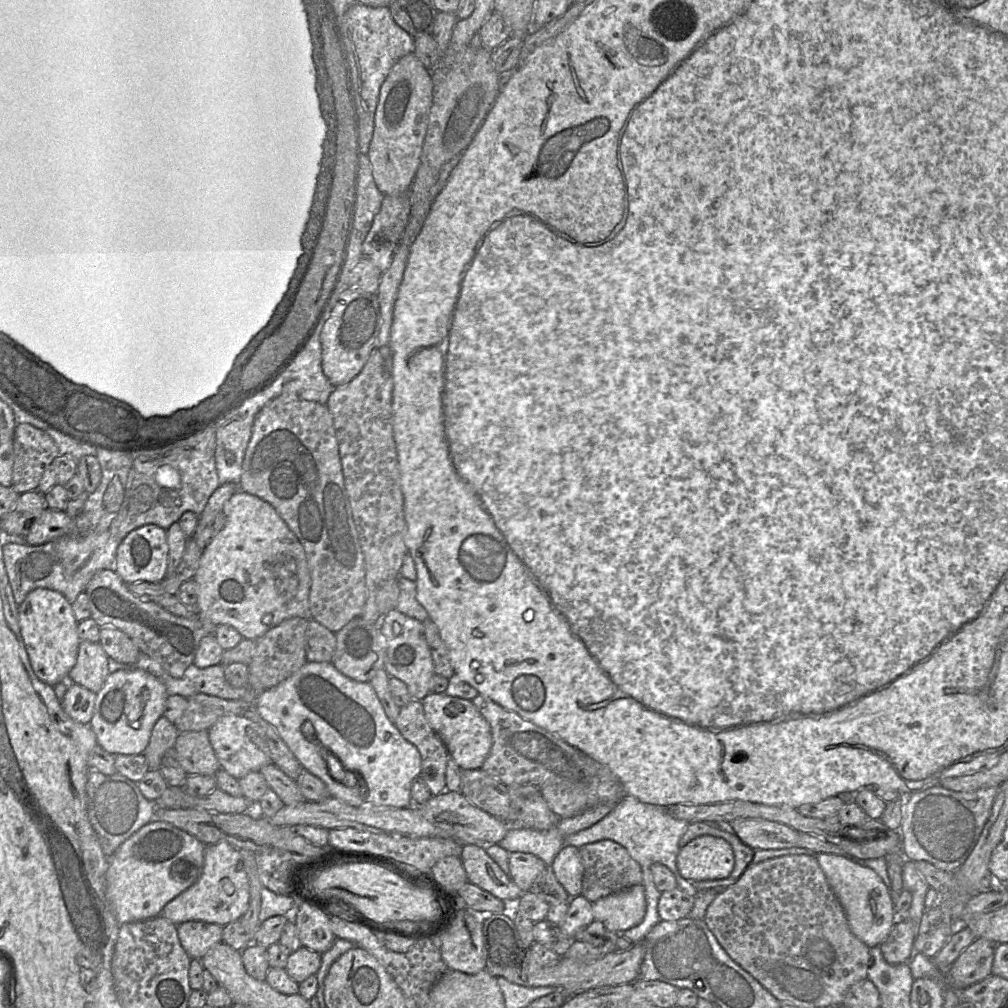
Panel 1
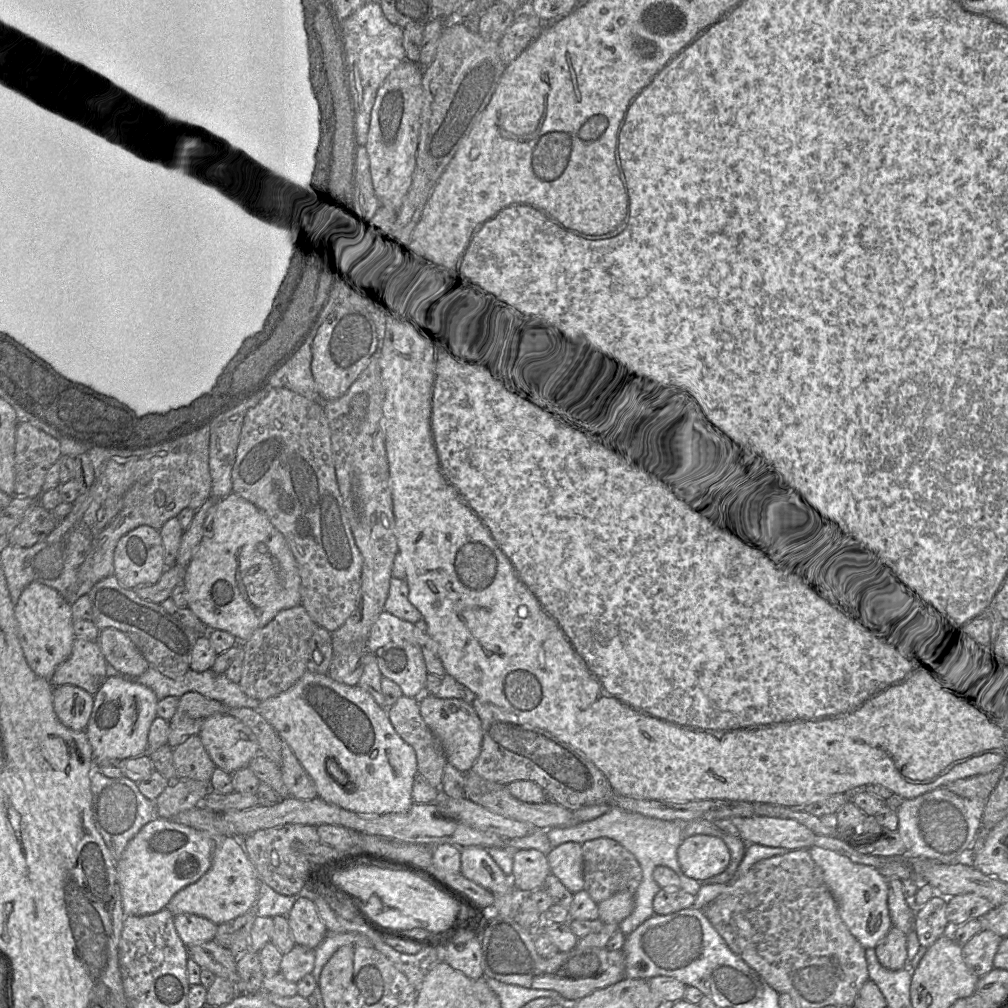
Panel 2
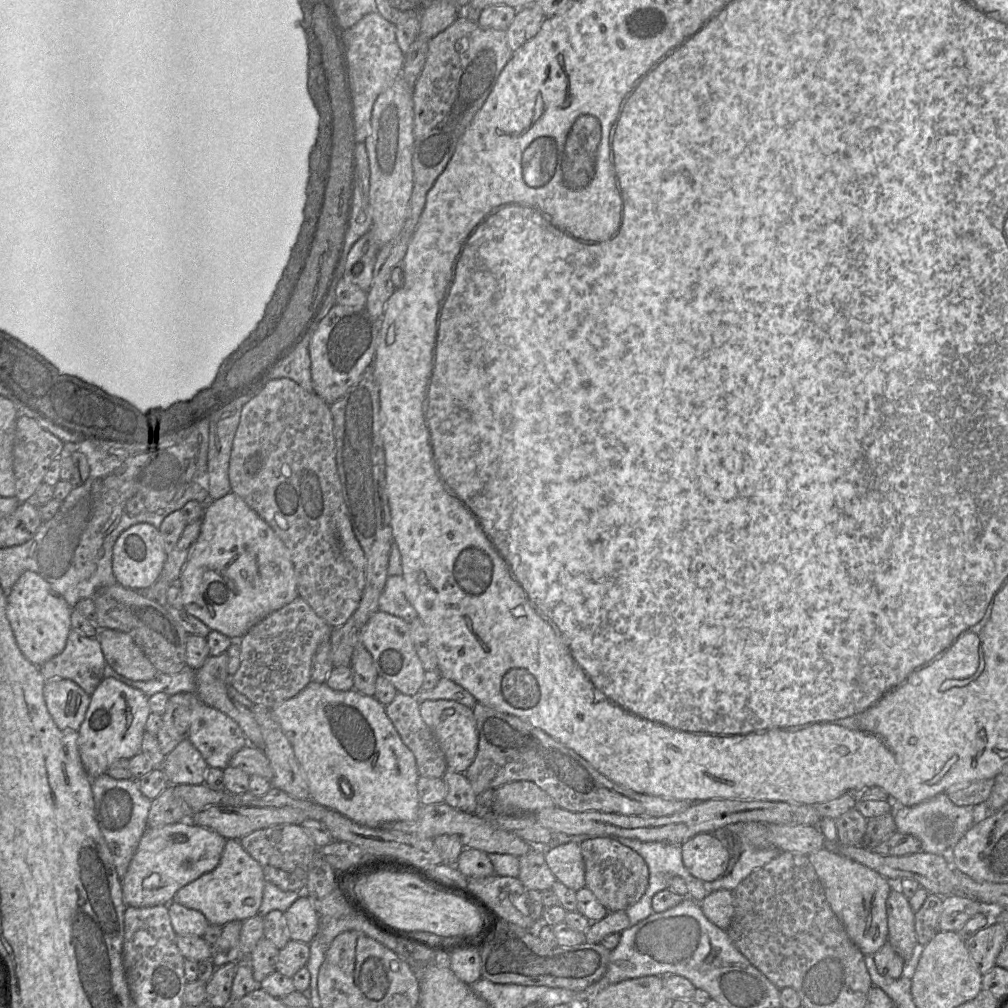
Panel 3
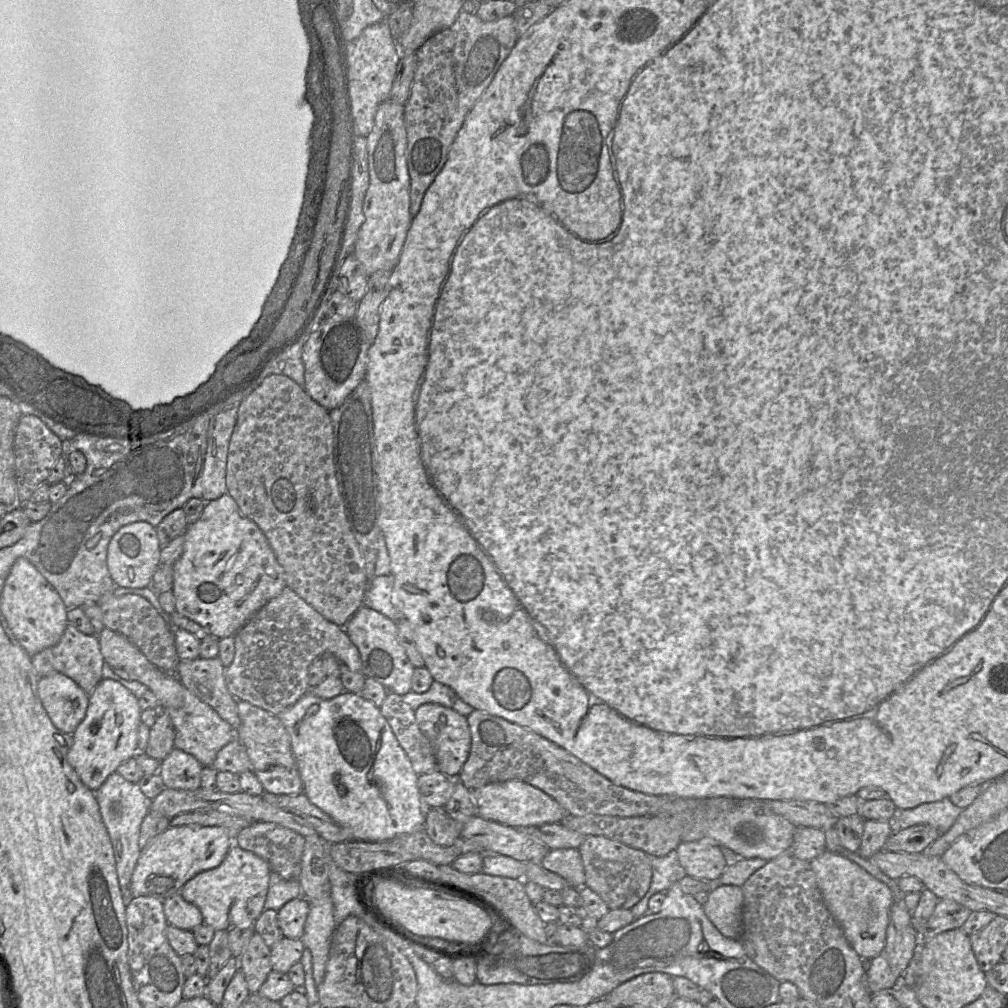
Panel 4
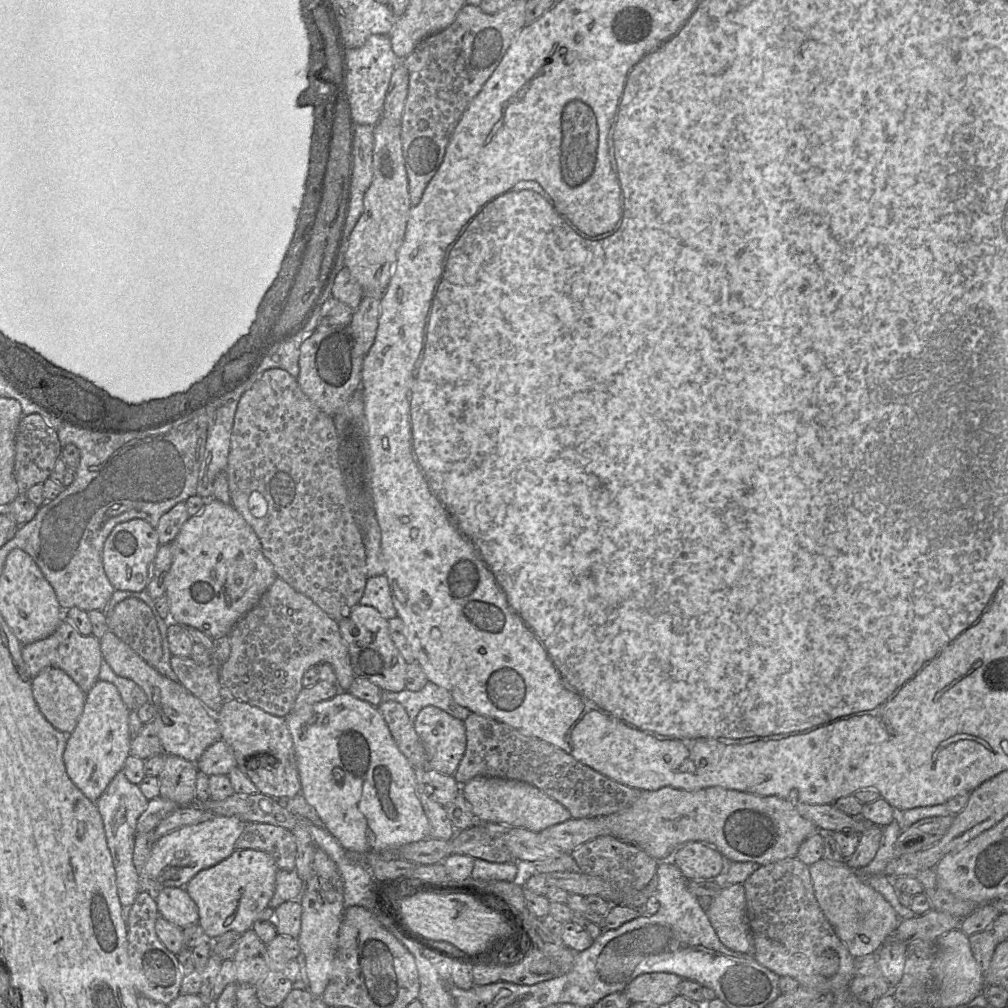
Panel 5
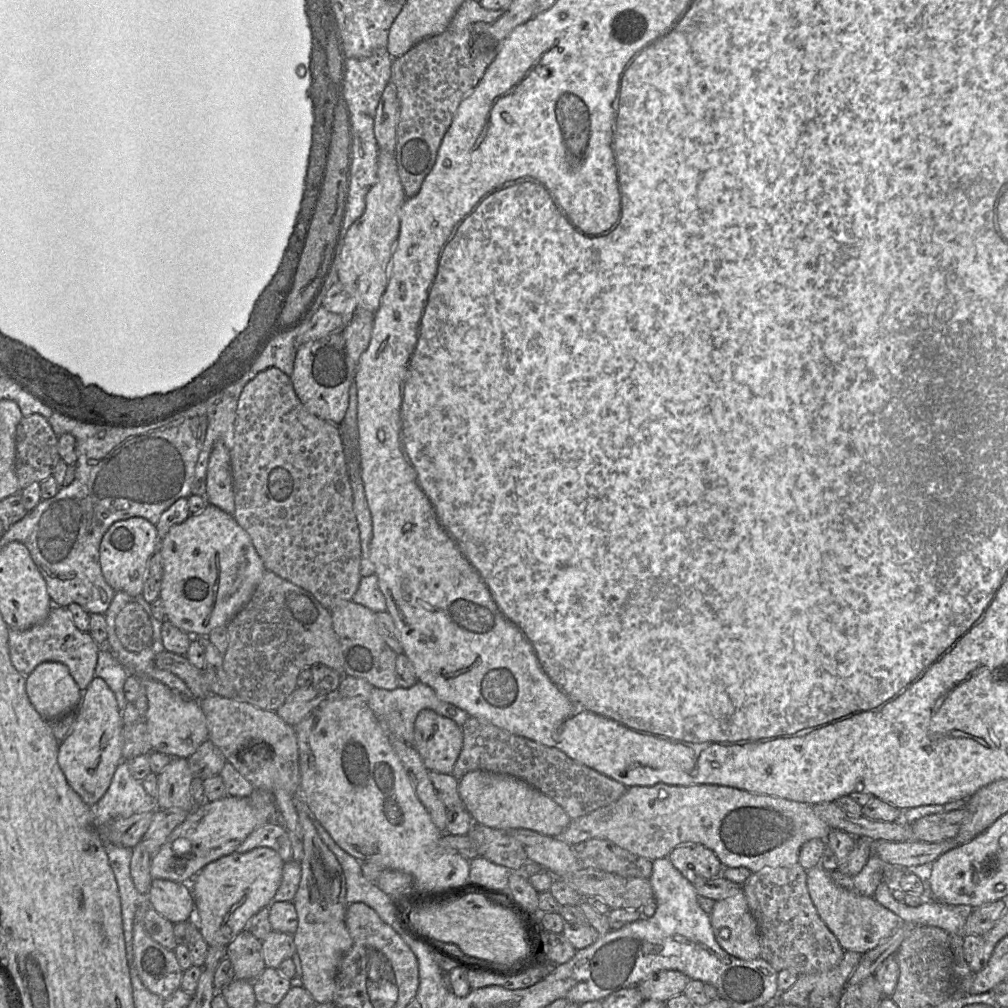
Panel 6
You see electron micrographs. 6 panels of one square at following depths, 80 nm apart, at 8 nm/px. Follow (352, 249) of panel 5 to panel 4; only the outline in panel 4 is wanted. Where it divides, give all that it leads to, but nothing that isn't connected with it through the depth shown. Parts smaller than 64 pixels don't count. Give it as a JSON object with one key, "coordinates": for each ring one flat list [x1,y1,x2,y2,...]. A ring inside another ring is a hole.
{"coordinates":[[392,99,382,102,375,114,374,126,367,136,370,184,364,198,364,222,359,230,353,254,366,273,393,269,411,226,410,175,407,166,405,107]]}

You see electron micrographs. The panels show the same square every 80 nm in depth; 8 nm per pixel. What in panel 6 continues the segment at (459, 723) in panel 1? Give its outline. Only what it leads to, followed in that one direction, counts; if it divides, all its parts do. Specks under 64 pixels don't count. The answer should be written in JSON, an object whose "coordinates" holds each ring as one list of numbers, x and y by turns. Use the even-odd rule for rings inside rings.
{"coordinates":[[430,709,421,710,415,720,414,747,429,771,451,774,463,744,462,728,453,720]]}

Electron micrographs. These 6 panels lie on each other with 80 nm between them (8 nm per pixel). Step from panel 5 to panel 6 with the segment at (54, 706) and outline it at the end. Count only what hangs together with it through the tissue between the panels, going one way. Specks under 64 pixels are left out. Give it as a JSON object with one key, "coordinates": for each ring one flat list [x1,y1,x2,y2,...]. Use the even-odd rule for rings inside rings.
{"coordinates":[[43,662,26,677,27,696,46,721,57,720,73,711,81,703,83,691,60,662]]}

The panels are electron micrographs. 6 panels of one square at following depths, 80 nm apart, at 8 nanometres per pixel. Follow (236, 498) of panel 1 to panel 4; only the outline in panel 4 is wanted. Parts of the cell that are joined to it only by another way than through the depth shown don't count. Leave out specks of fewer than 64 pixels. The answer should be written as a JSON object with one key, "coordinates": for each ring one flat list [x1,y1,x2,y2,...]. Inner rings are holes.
{"coordinates":[[227,493,205,504,201,516,195,523,188,525,184,537,183,553,174,565,172,592,176,611,200,624,208,634,220,639,235,636,256,612,280,595,287,586,284,570,266,536,252,520,240,512,234,499]]}

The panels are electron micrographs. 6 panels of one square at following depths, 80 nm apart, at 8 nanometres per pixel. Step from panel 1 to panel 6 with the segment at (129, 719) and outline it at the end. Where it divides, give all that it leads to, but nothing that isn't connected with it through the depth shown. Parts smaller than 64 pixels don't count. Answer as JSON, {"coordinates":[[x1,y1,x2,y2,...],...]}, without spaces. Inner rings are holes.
{"coordinates":[[94,677,89,686,83,691,80,705,75,711,75,724,71,733,60,742,58,764,72,789,88,805,93,806,107,791,117,766,122,758,122,731,124,721,115,694,100,677]]}

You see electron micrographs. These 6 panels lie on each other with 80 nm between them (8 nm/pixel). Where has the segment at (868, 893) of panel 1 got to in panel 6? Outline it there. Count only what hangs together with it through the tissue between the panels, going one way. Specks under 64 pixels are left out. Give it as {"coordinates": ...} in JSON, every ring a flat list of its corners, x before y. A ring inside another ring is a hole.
{"coordinates":[[820,864,807,870,807,887,819,916,845,951,864,954,889,937,903,923,874,897,864,896,835,884,830,871]]}

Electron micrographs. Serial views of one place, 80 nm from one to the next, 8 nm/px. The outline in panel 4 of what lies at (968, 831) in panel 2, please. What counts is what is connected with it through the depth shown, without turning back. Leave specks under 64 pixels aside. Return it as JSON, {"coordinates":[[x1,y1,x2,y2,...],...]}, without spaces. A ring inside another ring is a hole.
{"coordinates":[[949,798,921,804,912,809,899,810,894,819,894,829,903,830,919,824,936,829,940,836,955,823,963,809,955,806]]}

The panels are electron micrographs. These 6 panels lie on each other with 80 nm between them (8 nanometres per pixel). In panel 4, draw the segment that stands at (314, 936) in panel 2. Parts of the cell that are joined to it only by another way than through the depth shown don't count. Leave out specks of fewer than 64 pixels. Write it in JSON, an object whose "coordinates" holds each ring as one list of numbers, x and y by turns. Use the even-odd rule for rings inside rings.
{"coordinates":[[305,897,288,901,277,911,278,926,284,937,301,939,309,912,309,902]]}

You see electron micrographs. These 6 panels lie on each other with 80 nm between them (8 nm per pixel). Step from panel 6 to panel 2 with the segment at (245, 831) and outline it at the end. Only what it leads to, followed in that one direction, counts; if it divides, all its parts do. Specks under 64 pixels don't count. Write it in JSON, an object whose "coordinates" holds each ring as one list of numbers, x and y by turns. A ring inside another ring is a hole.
{"coordinates":[[155,817,128,842,116,862,124,918,164,909,181,889,197,882,210,868,218,840,174,820]]}

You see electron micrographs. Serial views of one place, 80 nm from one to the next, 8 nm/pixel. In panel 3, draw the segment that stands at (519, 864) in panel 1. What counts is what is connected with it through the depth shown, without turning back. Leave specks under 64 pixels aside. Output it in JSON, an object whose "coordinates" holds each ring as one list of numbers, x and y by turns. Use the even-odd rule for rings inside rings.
{"coordinates":[[539,847,519,857,520,872,519,880,526,890,551,889,557,880,545,861,544,850]]}

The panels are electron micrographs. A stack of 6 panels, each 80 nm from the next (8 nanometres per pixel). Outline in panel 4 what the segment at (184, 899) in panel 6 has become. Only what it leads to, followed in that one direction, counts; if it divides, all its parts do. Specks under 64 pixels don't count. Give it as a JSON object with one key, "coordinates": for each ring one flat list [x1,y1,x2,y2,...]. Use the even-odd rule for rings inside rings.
{"coordinates":[[178,892,163,901,163,909,168,924,179,929,192,931,203,923,199,908,184,900]]}

